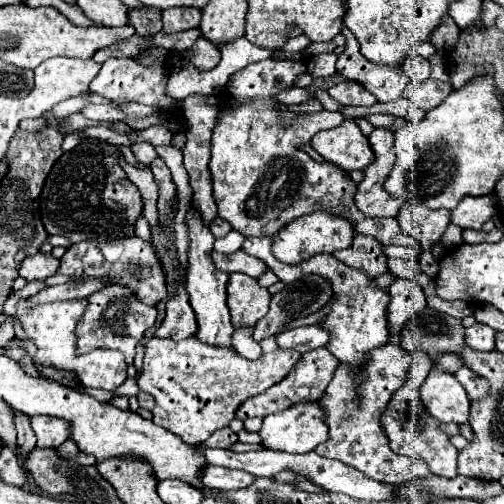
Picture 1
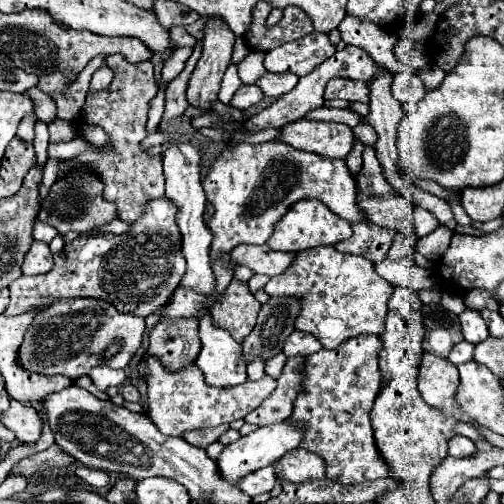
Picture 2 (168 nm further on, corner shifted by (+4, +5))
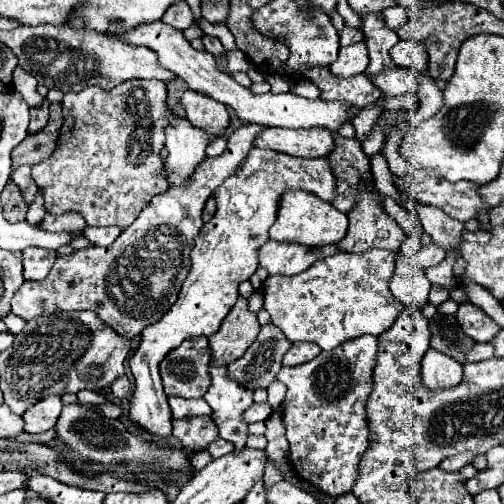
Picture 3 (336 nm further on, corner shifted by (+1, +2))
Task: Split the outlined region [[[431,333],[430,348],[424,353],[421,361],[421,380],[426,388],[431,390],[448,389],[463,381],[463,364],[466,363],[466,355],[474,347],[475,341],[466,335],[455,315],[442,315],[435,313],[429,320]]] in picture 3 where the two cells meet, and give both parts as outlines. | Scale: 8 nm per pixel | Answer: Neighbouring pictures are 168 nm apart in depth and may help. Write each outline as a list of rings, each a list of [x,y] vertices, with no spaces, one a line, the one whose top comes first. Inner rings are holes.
[[[435,313],[429,320],[431,333],[430,348],[441,351],[460,364],[466,363],[466,355],[474,347],[475,341],[466,335],[455,315]]]
[[[428,348],[421,361],[421,380],[431,390],[454,387],[463,381],[463,364],[441,351]]]

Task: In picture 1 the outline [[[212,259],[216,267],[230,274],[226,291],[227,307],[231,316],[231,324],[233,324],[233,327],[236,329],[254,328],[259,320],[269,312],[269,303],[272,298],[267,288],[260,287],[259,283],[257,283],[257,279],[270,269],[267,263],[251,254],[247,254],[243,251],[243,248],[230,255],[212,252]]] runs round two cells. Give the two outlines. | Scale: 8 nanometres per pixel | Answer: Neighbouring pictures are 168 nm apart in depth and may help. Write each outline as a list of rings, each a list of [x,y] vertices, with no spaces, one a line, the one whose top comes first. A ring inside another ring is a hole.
[[[243,248],[230,255],[212,252],[212,259],[214,260],[215,266],[221,271],[225,271],[229,274],[244,273],[255,279],[258,279],[270,269],[265,261],[251,254],[247,254],[243,251]]]
[[[244,273],[230,274],[227,283],[227,307],[236,329],[254,328],[269,312],[272,295],[260,287],[257,279]]]

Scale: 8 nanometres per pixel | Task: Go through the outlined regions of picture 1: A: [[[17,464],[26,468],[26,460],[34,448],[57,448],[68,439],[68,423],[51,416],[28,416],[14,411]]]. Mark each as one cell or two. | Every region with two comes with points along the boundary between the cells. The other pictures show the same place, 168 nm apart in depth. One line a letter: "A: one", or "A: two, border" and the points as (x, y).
A: two, border (28, 416), (27, 423), (35, 437), (36, 447)

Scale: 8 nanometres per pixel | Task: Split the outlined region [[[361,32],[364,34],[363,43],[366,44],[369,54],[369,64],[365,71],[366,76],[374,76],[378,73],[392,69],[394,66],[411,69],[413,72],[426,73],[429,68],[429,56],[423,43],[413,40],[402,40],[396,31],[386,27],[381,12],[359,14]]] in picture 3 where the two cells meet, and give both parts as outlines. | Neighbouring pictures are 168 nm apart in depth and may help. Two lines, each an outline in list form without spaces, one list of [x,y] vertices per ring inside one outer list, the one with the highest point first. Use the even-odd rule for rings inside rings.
[[[381,12],[359,14],[361,32],[364,34],[363,43],[366,44],[369,54],[369,64],[365,71],[366,76],[392,69],[395,64],[390,57],[390,49],[400,39],[396,31],[386,27]]]
[[[399,39],[392,49],[390,57],[395,66],[411,69],[413,72],[426,73],[429,68],[429,56],[423,43]]]

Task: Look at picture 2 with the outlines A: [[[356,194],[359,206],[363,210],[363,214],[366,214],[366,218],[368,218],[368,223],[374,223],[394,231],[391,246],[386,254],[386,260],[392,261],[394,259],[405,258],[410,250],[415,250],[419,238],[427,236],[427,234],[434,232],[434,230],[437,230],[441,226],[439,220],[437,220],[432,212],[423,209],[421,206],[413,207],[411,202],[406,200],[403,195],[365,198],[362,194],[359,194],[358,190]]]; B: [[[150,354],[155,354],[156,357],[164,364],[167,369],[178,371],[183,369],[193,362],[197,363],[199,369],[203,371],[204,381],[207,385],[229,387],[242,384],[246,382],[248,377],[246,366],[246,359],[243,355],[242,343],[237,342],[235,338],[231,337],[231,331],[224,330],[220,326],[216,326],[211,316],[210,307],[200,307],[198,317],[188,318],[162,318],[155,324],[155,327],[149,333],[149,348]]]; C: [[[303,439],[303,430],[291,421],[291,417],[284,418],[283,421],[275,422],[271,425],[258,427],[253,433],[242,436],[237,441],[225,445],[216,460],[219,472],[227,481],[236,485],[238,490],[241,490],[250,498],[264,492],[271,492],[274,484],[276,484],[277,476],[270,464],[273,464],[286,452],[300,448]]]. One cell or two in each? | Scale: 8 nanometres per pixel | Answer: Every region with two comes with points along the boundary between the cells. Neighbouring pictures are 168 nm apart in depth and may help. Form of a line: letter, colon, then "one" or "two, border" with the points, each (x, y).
A: two, border (414, 207), (413, 226), (418, 238)
B: two, border (196, 318), (198, 325), (197, 335), (200, 341), (200, 349), (196, 356), (196, 361)
C: two, border (269, 466), (266, 465), (247, 473), (240, 477), (235, 482), (236, 484)

